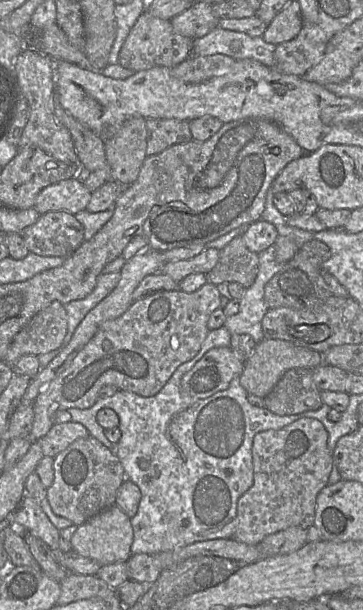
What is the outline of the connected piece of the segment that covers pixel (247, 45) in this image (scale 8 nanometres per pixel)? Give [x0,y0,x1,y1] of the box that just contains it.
[191,29,276,66]

